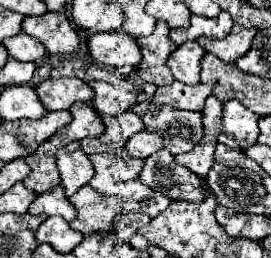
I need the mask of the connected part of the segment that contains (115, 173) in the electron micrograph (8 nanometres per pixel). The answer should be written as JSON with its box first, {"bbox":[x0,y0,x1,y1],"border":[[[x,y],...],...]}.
{"bbox":[90,146,144,194],"border":[[[122,146],[114,152],[106,152],[106,154],[92,154],[90,156],[92,164],[94,164],[94,178],[90,180],[90,186],[100,192],[100,194],[120,194],[122,184],[138,178],[144,160],[132,158],[128,154],[128,150]]]}

